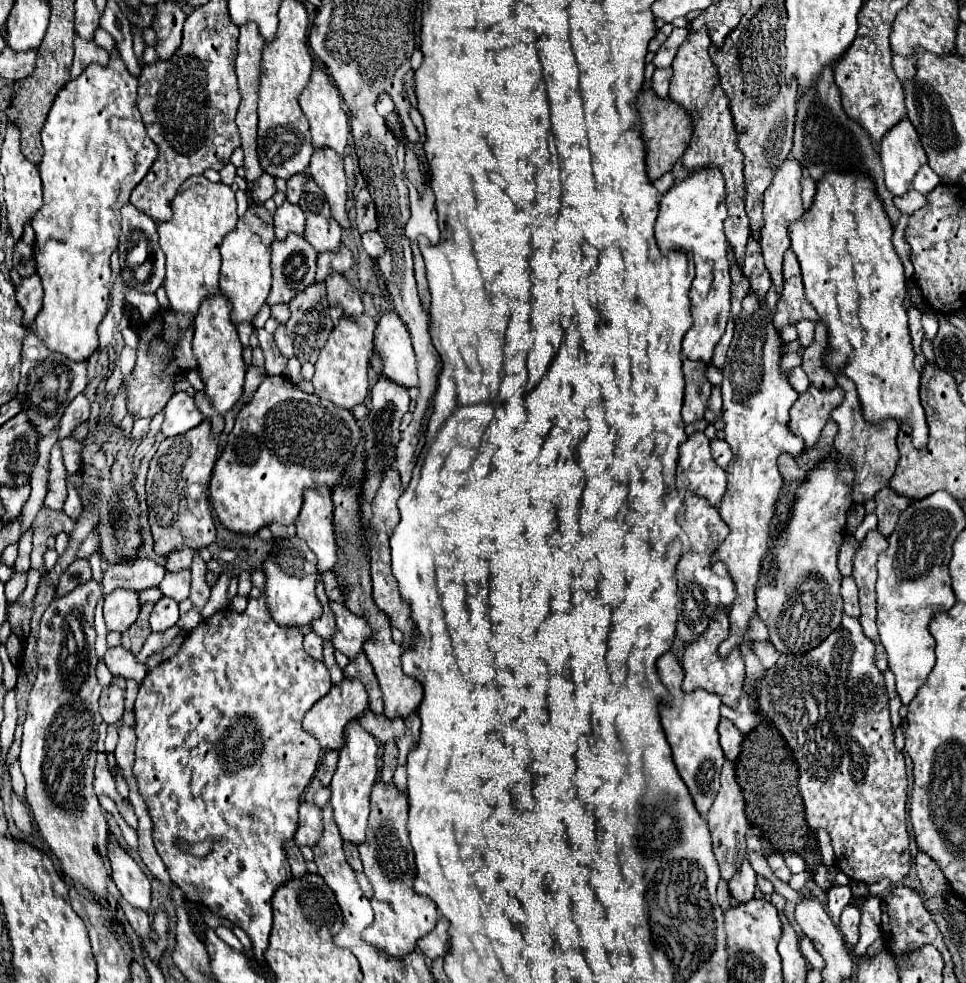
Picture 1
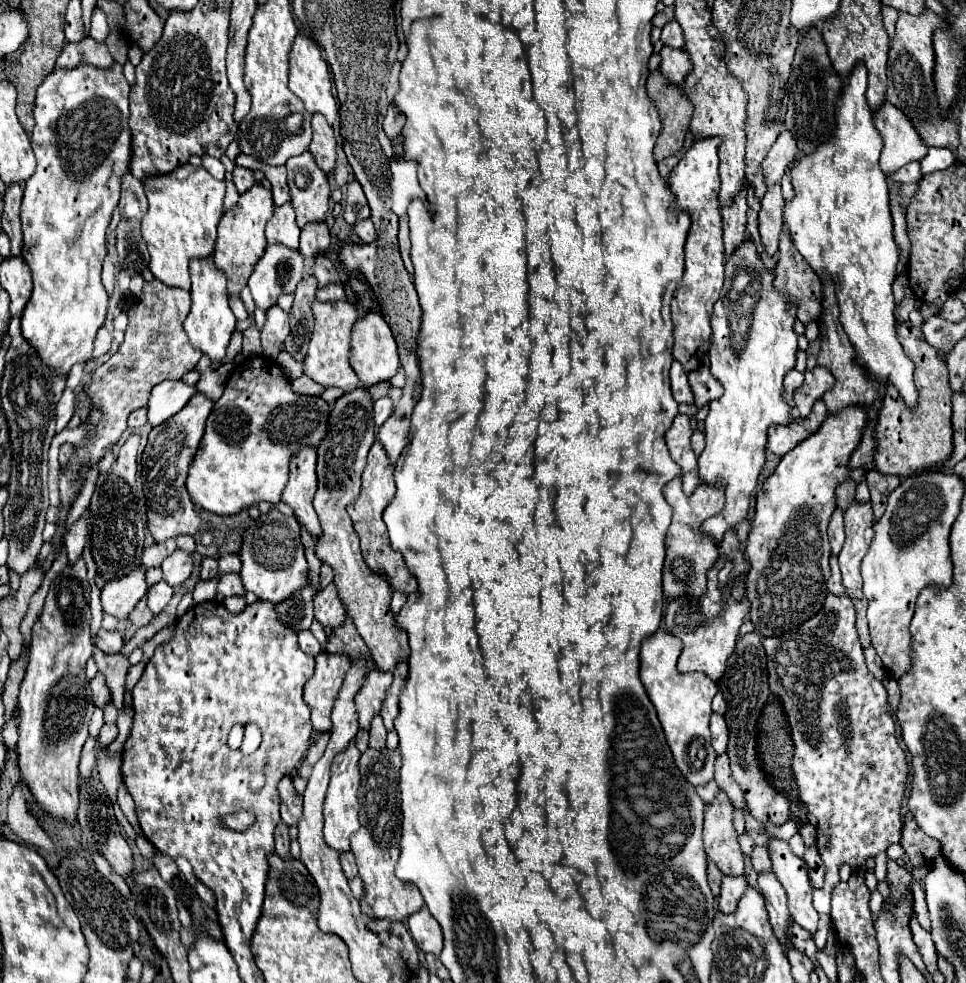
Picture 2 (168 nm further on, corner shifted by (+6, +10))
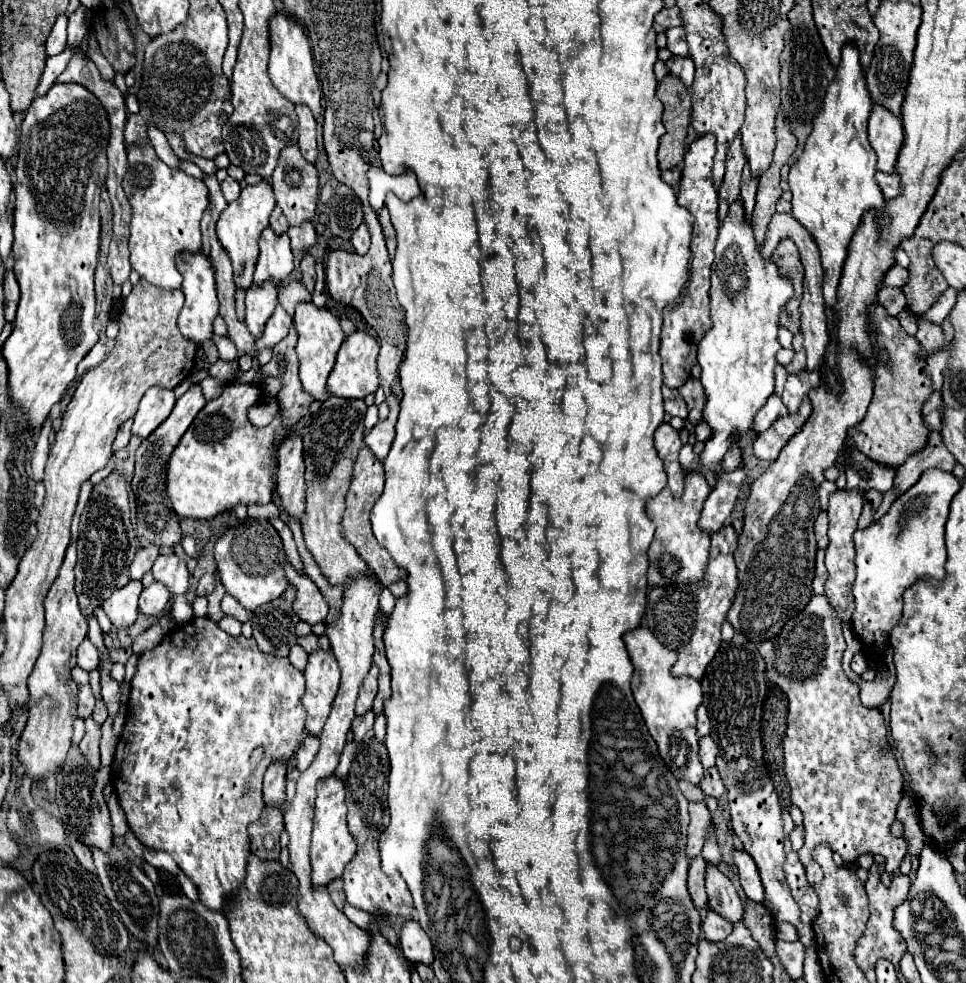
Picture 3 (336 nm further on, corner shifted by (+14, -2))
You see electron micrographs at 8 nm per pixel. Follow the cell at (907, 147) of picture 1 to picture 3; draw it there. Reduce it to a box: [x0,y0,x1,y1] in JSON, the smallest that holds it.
[869,104,903,174]

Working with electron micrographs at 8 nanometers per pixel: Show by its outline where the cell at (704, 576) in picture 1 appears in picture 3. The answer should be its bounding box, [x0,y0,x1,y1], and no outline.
[647,474,710,586]

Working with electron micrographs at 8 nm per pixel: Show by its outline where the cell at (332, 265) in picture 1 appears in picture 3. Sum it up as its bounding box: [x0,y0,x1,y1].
[287,222,315,252]

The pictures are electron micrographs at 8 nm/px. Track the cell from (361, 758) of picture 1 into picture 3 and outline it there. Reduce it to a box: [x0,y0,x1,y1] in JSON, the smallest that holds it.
[311,776,357,886]

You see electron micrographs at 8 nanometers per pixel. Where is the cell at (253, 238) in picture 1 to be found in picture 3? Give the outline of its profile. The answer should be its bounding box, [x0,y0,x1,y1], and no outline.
[217,180,275,290]

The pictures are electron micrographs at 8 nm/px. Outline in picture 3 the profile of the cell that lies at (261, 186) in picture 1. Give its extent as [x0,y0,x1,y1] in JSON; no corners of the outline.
[221,176,241,202]

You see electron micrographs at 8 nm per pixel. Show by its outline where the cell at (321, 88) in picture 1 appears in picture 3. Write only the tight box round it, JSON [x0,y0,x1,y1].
[269,12,321,120]

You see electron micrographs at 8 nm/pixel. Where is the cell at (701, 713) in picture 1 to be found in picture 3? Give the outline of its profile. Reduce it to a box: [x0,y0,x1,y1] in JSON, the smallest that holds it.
[625,626,703,784]

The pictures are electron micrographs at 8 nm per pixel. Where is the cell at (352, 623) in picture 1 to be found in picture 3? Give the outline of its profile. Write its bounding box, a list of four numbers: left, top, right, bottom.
[285,562,329,624]

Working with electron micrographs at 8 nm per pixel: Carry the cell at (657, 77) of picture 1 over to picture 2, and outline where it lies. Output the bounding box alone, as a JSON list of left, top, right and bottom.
[661,46,691,84]

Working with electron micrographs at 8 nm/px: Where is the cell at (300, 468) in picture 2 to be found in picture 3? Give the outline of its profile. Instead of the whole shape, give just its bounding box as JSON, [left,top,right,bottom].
[277,434,305,518]

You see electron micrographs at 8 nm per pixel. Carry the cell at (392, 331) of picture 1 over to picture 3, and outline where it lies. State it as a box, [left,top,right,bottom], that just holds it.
[327,330,379,398]

